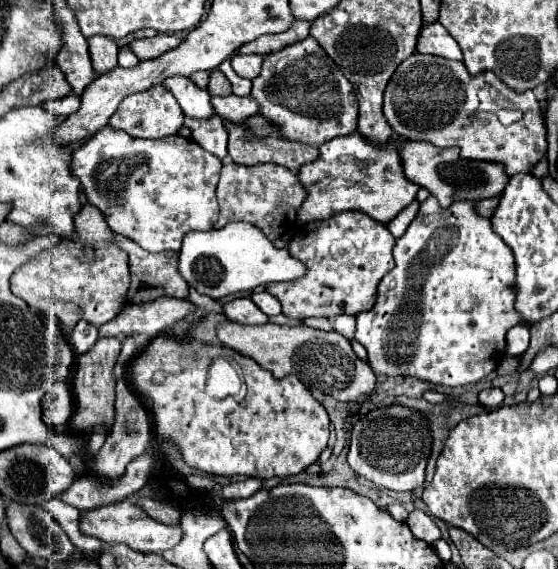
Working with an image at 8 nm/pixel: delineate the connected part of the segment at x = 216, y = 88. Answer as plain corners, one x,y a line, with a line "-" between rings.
215,69
215,71
211,71
211,79
209,79
207,91
211,95
231,95
231,83
227,81
227,77
219,69

